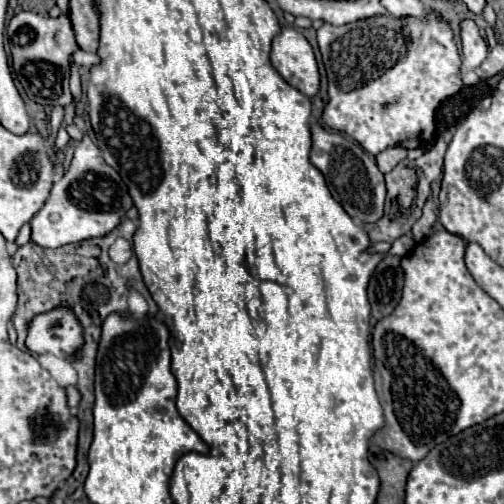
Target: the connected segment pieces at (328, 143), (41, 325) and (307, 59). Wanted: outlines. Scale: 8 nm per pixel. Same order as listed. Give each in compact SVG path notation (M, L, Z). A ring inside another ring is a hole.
M312 125L312 153L310 161L326 177L332 197L346 209L346 213L358 223L376 223L384 215L386 181L376 167L376 159L366 153L356 141L344 139L344 135L328 131L320 125Z
M54 307L46 313L38 313L32 317L30 327L28 327L28 337L26 337L26 347L36 353L36 355L44 355L44 353L52 353L60 359L66 361L76 361L78 351L84 347L84 329L80 325L80 321L76 319L74 311L70 307Z
M282 27L272 39L270 53L274 69L290 83L294 89L308 97L314 97L320 89L320 73L316 65L314 51L306 37L294 27Z

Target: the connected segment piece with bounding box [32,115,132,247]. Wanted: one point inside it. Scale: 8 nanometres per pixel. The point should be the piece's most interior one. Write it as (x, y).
(89, 200)

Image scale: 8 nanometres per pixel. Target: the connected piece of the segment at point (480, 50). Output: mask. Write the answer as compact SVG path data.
M466 19L462 21L462 65L460 65L460 77L464 77L468 71L474 71L484 59L486 59L486 41L482 39L478 27L474 21Z

